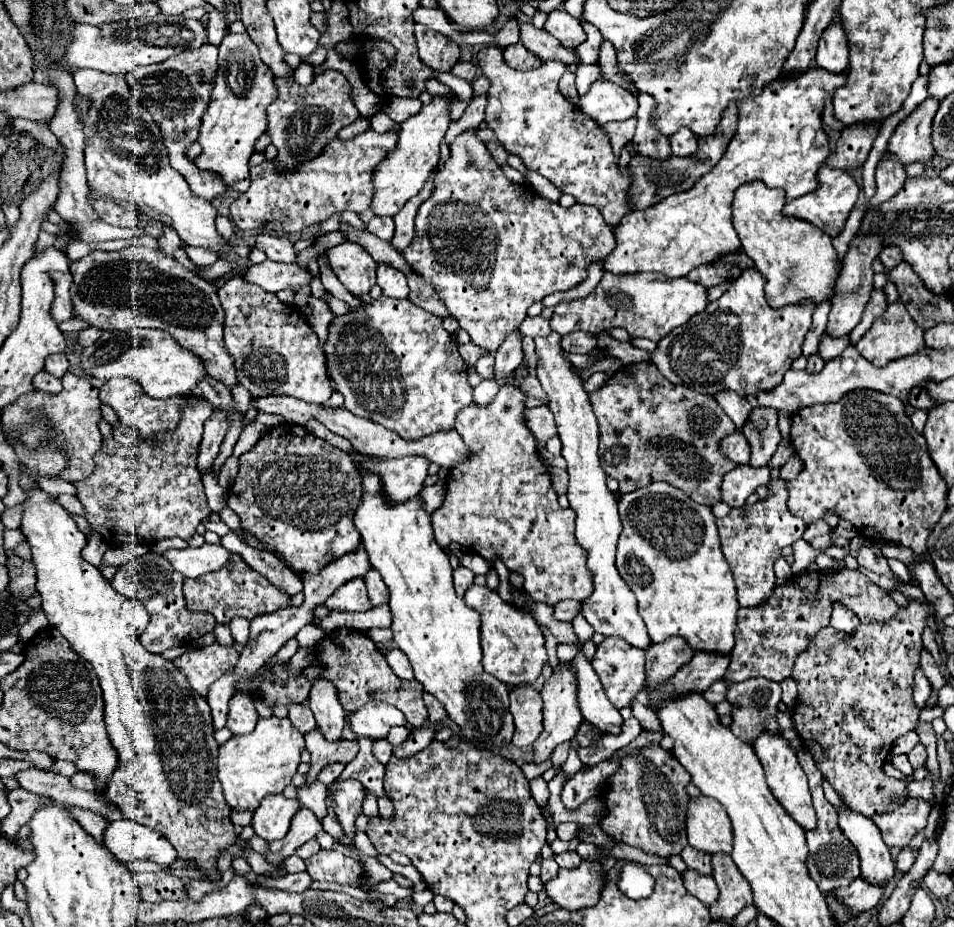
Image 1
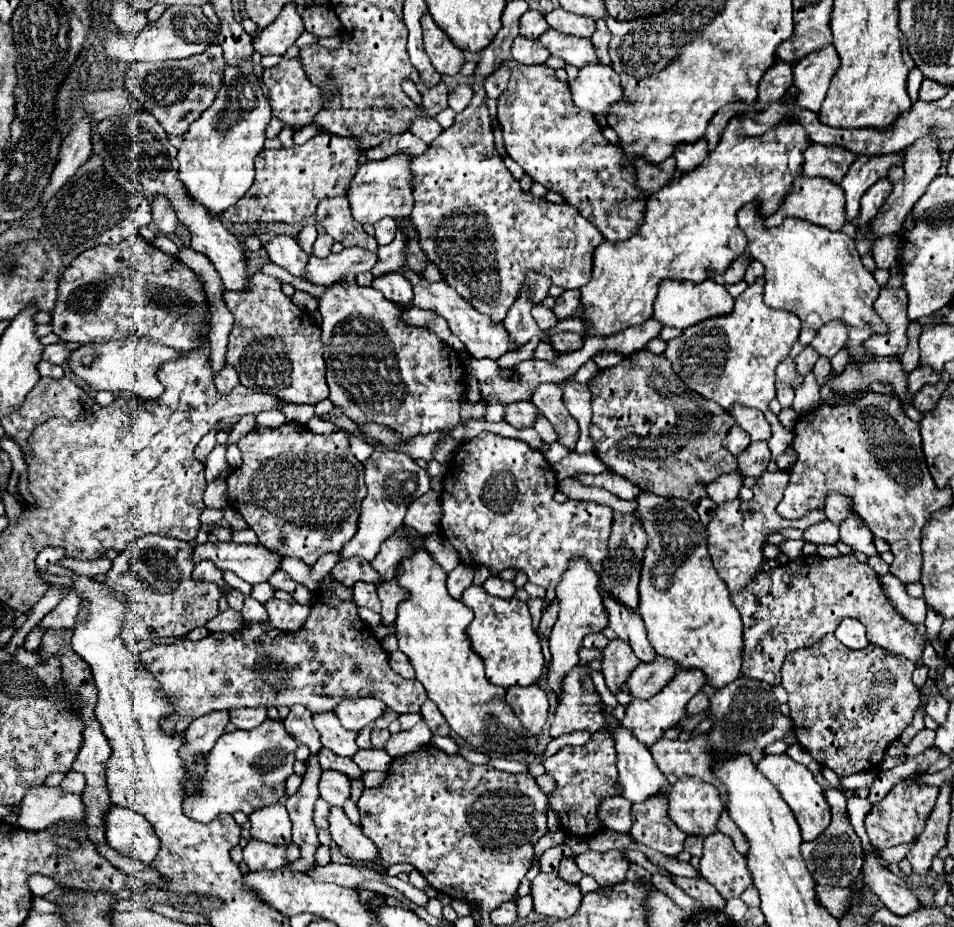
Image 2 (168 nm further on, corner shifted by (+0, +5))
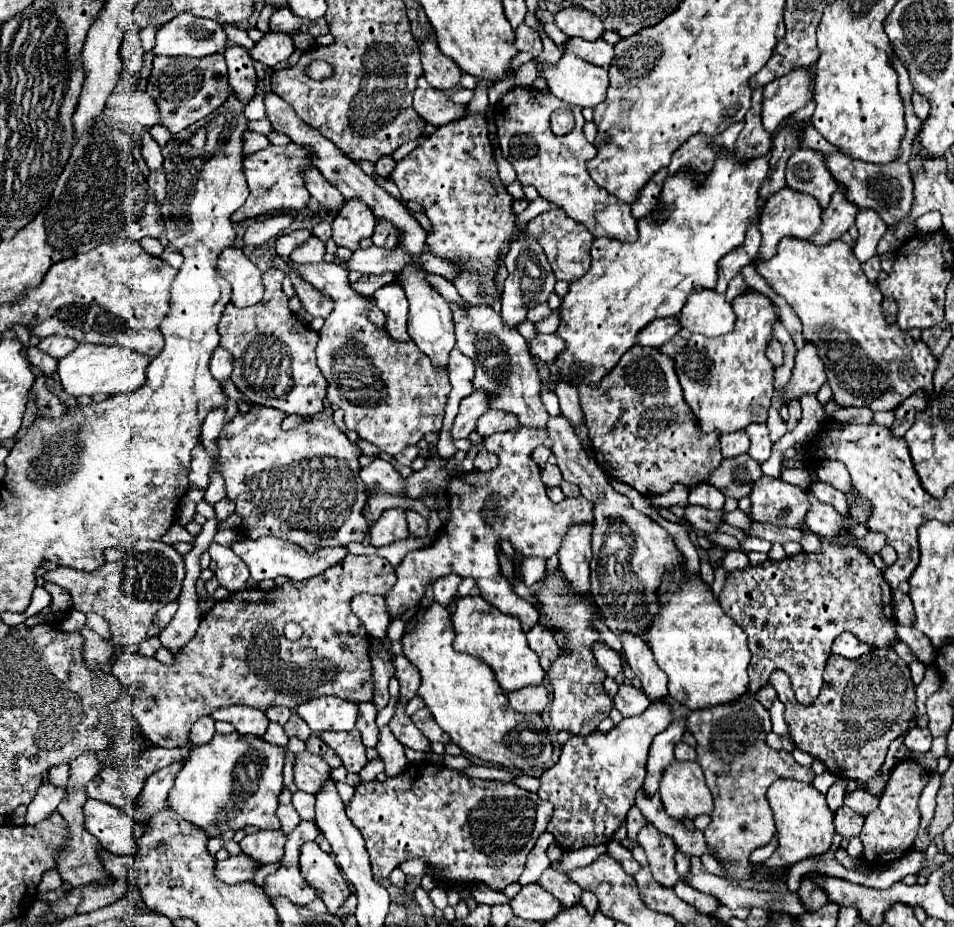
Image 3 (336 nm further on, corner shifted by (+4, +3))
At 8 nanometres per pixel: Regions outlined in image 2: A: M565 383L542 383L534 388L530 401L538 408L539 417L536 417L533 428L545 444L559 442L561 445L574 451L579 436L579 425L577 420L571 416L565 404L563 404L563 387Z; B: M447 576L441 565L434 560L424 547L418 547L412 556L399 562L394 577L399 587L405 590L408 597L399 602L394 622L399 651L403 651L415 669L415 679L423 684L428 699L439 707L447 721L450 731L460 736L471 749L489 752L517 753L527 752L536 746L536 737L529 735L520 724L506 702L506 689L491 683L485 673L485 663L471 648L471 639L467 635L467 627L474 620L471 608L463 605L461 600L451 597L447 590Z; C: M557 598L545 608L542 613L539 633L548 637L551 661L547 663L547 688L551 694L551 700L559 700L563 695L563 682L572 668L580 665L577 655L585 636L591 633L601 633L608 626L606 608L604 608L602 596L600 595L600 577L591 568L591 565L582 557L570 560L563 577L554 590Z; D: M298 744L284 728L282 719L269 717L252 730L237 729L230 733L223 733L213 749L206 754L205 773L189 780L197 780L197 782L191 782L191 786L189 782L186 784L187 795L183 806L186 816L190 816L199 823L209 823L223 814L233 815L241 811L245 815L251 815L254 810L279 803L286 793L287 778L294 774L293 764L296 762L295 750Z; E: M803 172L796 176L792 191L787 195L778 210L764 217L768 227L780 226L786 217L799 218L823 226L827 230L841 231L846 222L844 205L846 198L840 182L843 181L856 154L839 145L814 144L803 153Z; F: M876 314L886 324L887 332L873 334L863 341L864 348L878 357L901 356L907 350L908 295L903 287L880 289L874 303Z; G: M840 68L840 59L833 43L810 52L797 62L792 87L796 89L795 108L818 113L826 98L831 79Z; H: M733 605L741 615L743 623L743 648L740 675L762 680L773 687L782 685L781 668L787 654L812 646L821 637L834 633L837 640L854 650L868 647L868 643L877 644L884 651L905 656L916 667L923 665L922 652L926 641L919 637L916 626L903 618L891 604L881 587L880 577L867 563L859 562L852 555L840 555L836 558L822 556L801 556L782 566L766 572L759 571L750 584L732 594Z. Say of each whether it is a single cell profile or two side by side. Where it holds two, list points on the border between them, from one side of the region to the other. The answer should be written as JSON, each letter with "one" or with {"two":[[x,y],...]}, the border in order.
{"A":{"two":[[539,413],[550,423],[558,436],[558,441]]},"B":"one","C":{"two":[[556,598],[559,605],[558,616],[548,637]]},"D":"one","E":{"two":[[802,174],[807,176],[820,175],[839,183]]},"F":"one","G":"one","H":{"two":[[834,633],[838,622],[843,617],[854,617],[865,628],[868,642]]}}

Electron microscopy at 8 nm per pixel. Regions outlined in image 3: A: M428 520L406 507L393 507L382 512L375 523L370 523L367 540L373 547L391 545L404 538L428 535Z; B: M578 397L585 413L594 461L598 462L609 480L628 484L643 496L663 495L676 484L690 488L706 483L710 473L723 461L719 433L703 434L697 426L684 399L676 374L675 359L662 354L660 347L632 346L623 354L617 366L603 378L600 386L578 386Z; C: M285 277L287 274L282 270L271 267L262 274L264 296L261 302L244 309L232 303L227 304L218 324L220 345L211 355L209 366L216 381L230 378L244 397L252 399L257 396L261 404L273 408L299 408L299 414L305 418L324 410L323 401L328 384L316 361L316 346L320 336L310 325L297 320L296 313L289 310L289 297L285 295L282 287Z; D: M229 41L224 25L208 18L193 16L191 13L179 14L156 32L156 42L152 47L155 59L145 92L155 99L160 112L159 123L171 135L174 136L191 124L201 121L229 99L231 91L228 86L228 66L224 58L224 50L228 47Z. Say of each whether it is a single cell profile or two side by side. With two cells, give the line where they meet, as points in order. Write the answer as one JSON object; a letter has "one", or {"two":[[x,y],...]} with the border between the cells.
{"A":{"two":[[408,509],[405,512],[405,520],[410,536]]},"B":"one","C":{"two":[[219,345],[231,355],[230,377]]},"D":{"two":[[223,53],[211,53],[202,57],[155,57]]}}

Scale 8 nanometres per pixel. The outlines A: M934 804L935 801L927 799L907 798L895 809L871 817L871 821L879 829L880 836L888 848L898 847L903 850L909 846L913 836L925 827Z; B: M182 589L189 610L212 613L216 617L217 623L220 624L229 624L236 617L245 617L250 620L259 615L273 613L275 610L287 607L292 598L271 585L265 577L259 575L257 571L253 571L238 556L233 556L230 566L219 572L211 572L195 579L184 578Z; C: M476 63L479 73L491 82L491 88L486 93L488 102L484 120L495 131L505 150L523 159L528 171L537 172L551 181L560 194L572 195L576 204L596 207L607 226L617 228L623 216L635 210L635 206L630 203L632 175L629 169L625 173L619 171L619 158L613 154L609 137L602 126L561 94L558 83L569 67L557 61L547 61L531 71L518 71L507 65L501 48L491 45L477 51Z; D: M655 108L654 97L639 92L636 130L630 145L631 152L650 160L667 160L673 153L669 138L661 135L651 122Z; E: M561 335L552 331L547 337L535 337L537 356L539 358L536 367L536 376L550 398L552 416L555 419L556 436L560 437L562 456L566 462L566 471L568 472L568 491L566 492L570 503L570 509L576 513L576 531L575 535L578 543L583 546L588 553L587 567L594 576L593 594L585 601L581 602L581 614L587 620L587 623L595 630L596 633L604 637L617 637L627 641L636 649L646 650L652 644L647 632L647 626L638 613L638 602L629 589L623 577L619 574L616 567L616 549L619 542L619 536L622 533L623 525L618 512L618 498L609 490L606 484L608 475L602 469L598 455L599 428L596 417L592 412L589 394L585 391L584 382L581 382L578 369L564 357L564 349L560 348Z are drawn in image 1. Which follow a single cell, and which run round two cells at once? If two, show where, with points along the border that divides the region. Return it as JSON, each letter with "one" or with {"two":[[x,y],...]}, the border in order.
{"A":"one","B":"one","C":"one","D":"one","E":"one"}

